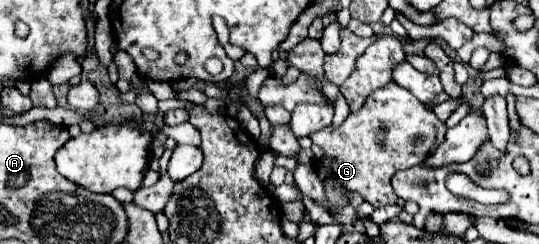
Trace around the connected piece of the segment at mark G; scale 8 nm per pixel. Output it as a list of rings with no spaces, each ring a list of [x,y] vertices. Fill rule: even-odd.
[[[390,82],[374,90],[364,106],[350,112],[338,128],[326,126],[310,134],[310,140],[320,146],[324,154],[322,160],[314,164],[326,192],[326,202],[318,202],[318,206],[324,210],[344,208],[348,206],[350,192],[360,194],[374,208],[396,204],[398,196],[390,188],[390,178],[398,170],[422,164],[438,144],[444,142],[444,132],[444,124],[432,116],[432,110],[398,84]],[[436,124],[440,126],[440,132],[436,130]]]

